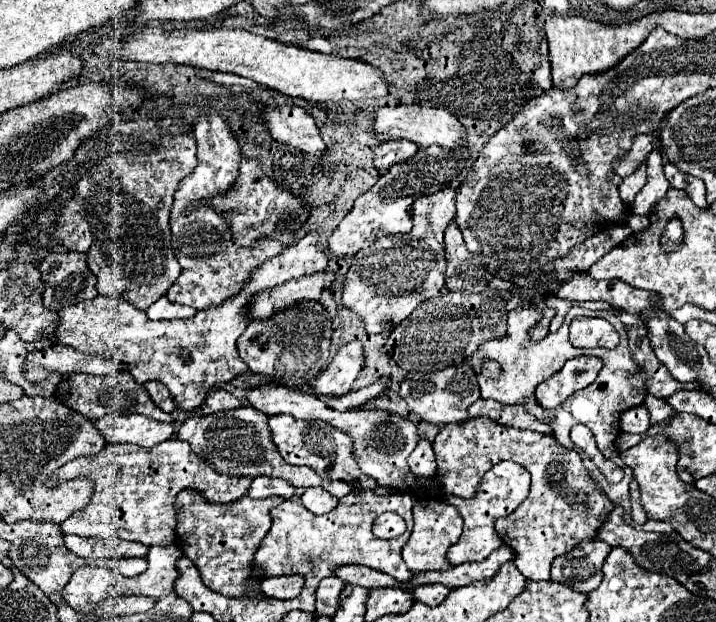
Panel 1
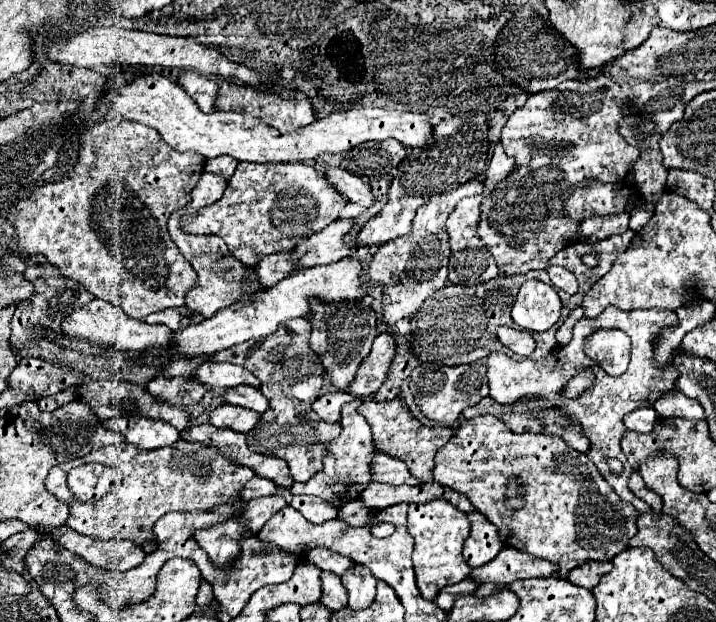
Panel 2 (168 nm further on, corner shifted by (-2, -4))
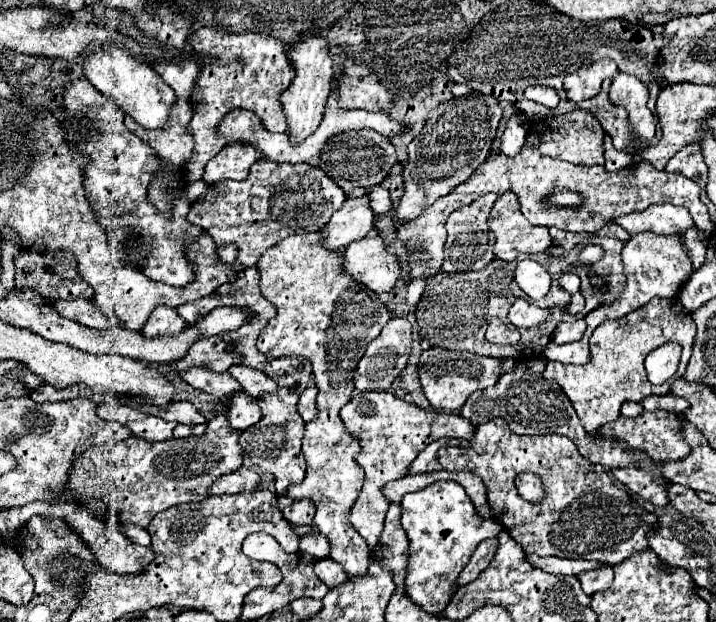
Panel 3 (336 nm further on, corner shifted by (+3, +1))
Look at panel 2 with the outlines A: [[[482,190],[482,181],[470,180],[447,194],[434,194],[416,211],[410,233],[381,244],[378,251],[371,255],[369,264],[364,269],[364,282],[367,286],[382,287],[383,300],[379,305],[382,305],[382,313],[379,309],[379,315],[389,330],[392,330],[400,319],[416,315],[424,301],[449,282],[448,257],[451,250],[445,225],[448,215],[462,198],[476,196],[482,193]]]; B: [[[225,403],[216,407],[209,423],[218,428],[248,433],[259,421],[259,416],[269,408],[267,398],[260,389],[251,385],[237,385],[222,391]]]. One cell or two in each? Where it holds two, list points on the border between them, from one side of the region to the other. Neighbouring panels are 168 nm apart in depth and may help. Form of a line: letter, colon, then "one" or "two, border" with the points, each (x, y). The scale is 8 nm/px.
A: one
B: two, border (226, 402), (245, 406), (260, 414)

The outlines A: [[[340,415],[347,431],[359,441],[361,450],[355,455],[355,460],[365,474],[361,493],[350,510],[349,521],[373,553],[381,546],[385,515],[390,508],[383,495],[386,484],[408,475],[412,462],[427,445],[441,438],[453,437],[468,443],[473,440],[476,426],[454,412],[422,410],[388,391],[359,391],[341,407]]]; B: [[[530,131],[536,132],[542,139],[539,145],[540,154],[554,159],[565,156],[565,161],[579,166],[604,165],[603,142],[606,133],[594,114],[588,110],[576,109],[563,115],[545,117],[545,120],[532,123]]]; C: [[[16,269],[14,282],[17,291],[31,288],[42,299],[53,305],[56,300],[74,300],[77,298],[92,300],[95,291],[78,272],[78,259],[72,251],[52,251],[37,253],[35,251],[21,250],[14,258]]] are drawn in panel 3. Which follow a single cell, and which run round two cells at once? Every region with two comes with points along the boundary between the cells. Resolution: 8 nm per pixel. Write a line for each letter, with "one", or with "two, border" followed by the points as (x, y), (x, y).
A: one
B: one
C: one

